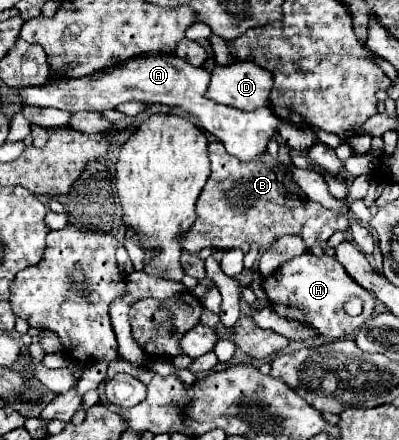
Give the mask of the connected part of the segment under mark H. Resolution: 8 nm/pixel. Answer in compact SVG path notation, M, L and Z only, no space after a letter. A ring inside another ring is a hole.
M302 253L300 257L286 261L280 265L276 273L264 279L264 289L270 299L272 309L286 317L286 319L296 319L304 325L310 325L320 331L320 335L330 337L330 339L344 339L350 337L362 323L372 315L374 311L374 297L368 289L358 285L342 265L338 265L336 257L330 255L312 255L312 253ZM350 297L360 297L364 301L364 309L358 317L352 317L344 311L344 303Z

